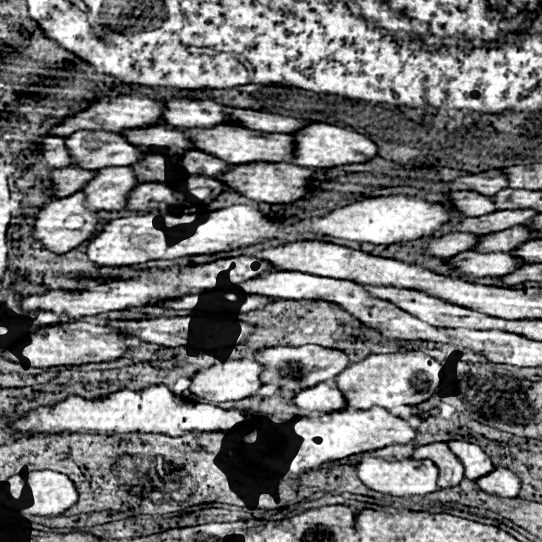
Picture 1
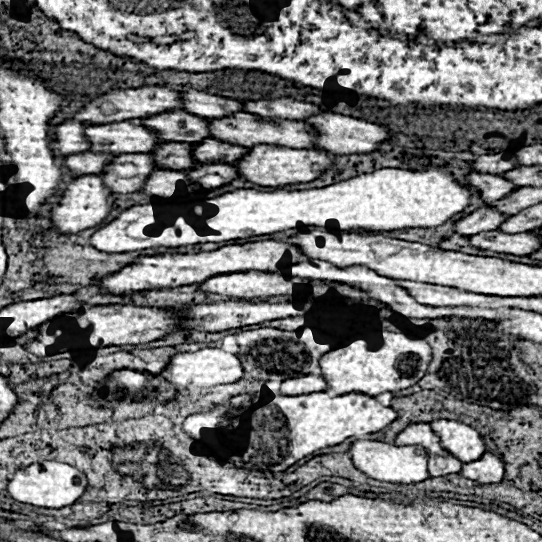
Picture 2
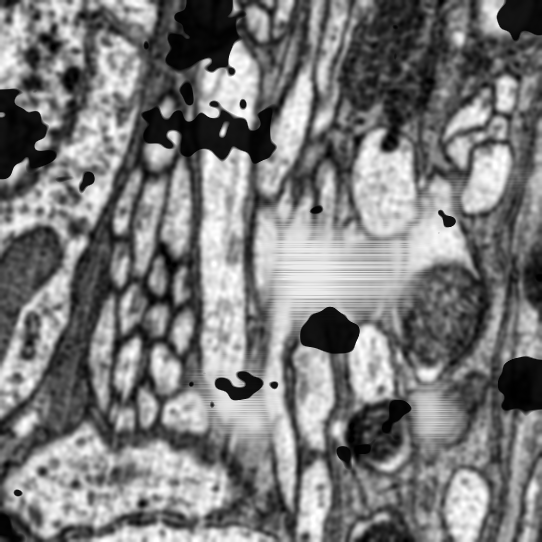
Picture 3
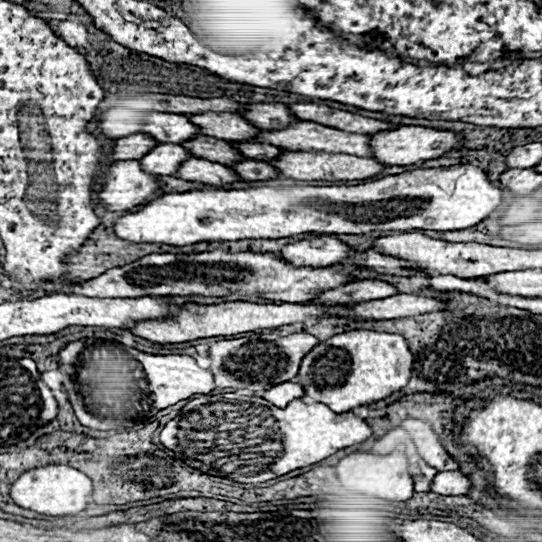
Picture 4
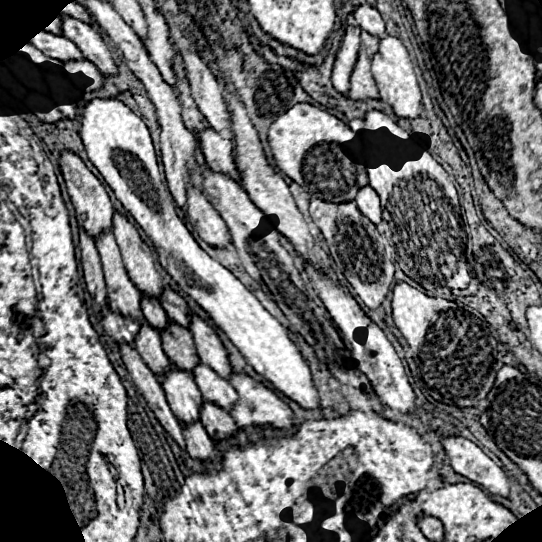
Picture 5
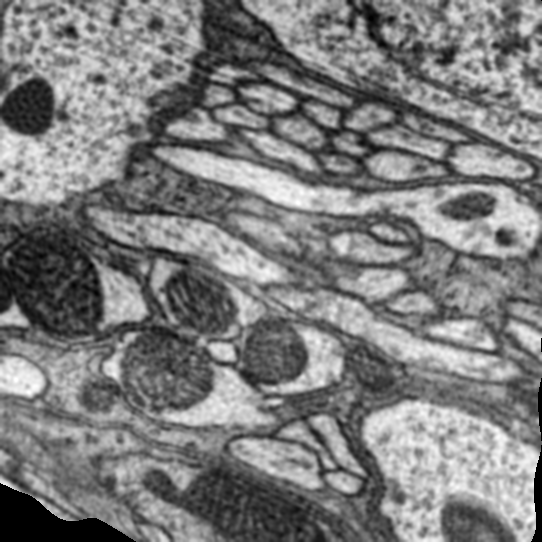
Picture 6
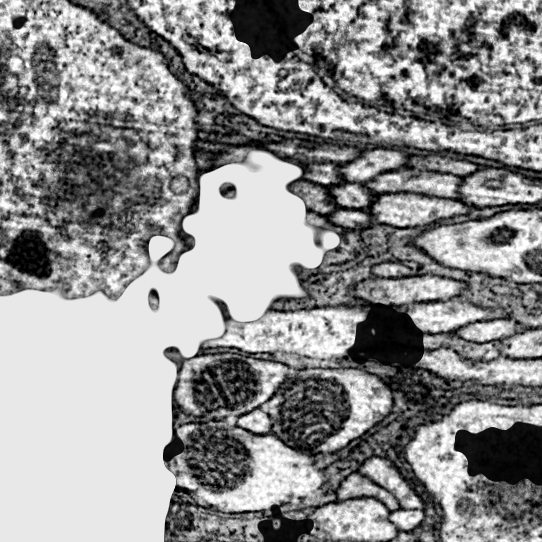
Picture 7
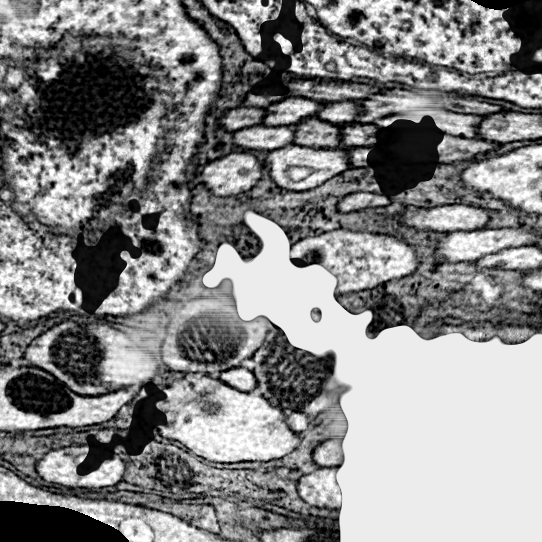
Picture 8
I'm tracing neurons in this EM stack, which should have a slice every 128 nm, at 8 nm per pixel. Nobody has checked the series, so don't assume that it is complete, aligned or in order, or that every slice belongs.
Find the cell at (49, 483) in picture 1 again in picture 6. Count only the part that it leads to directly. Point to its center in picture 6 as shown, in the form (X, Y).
(8, 374)

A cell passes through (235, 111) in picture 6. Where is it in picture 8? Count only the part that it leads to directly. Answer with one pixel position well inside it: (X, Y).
(254, 138)

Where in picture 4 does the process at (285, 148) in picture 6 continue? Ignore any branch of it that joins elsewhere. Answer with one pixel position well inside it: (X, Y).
(196, 171)

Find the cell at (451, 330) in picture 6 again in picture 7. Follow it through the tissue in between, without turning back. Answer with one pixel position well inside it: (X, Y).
(540, 342)

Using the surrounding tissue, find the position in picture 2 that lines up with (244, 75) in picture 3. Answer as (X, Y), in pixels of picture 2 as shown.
(452, 210)

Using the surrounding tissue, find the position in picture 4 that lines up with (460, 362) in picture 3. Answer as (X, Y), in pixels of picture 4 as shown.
(189, 459)

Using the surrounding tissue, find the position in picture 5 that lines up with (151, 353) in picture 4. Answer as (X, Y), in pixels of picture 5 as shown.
(406, 340)

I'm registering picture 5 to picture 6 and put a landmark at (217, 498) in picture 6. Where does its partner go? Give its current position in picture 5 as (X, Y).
(471, 71)

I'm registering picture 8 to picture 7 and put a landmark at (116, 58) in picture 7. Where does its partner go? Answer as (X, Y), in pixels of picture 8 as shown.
(103, 8)

